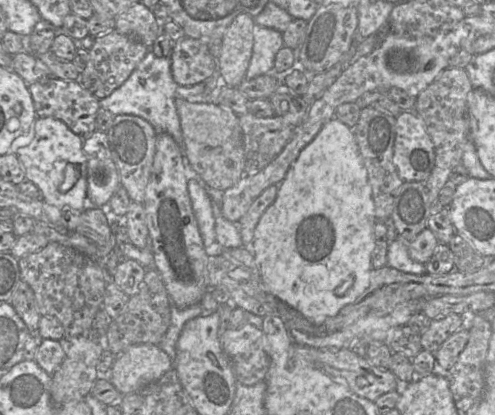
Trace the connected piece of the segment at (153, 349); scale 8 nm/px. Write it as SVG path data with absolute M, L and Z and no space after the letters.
M136 344L115 356L104 379L126 395L159 380L171 369L173 361L159 345Z

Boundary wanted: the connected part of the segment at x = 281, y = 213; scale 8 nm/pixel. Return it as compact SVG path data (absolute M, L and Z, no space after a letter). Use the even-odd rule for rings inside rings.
M337 118L326 123L315 138L300 152L296 161L289 168L284 180L278 186L274 202L261 216L252 240L255 262L266 289L278 300L299 312L315 325L322 325L328 318L336 316L345 306L353 303L369 286L372 270L372 254L375 249L375 205L368 172L357 144L354 132Z

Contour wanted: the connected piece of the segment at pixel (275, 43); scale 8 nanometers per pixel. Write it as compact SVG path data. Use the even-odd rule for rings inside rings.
M255 24L253 37L252 57L246 71L246 79L272 74L276 54L284 46L282 33L271 28Z

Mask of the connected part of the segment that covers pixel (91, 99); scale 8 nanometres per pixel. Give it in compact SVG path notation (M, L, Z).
M49 77L30 84L29 91L37 117L53 117L62 121L82 140L85 140L96 130L95 121L100 108L99 100L79 81Z

